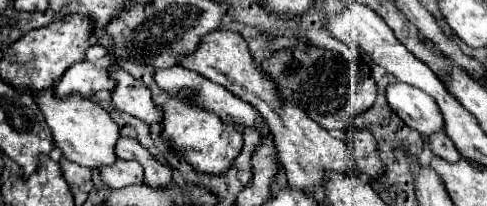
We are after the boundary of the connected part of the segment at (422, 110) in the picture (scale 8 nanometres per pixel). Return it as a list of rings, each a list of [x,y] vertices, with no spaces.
[[[397,82],[397,84],[389,84],[387,100],[389,106],[405,120],[405,124],[421,132],[423,136],[433,134],[433,130],[443,130],[441,110],[429,94],[409,84]]]

